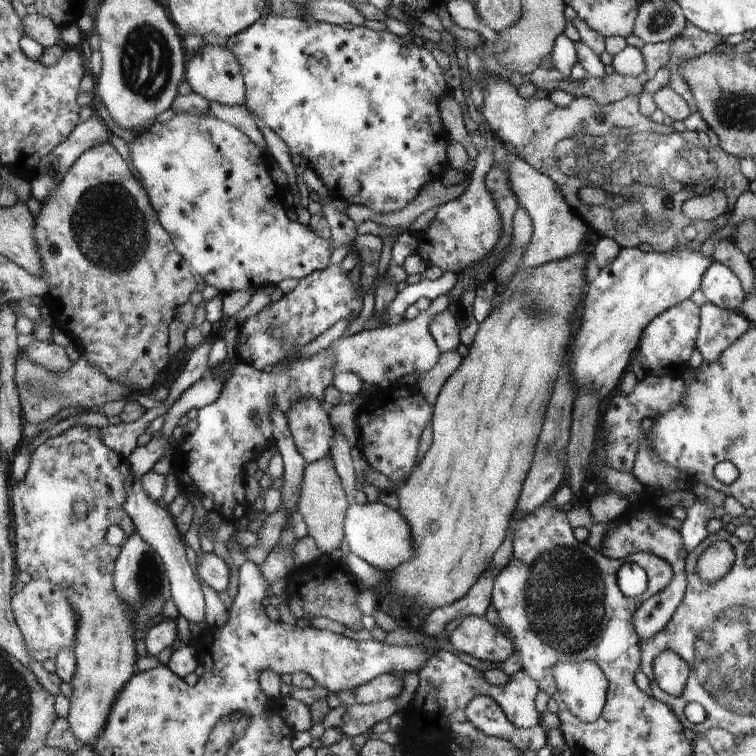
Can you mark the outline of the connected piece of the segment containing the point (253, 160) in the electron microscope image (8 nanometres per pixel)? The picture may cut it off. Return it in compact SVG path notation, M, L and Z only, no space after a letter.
M176 113L170 121L153 125L148 130L144 130L142 134L136 136L134 142L129 146L129 155L130 162L142 176L145 191L148 193L149 199L157 212L158 220L161 221L164 230L169 232L181 255L190 261L190 266L194 268L194 272L198 273L201 284L209 284L219 290L220 293L226 294L232 292L232 290L254 290L254 286L264 286L264 284L277 285L284 278L304 279L305 276L312 274L314 271L321 271L329 267L330 258L335 249L333 240L331 238L321 238L312 232L310 228L306 228L300 221L292 222L292 220L288 220L282 204L274 202L276 186L274 186L274 182L272 182L272 178L268 174L268 168L266 168L266 162L262 158L260 147L254 144L249 139L249 136L246 136L246 133L243 133L241 129L236 128L234 125L221 121L216 117L197 118L196 115Z

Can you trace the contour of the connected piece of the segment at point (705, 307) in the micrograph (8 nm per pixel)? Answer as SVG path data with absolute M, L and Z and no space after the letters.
M704 303L701 308L701 332L697 345L706 365L718 362L719 356L752 325L742 313Z

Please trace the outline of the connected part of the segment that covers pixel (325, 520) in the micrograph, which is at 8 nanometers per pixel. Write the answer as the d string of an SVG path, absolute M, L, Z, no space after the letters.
M331 456L307 463L301 482L301 495L297 510L302 513L309 536L314 539L322 554L330 554L342 544L342 538L344 538L342 532L345 532L344 516L347 516L346 510L349 510L350 505L346 500L342 482L340 482Z

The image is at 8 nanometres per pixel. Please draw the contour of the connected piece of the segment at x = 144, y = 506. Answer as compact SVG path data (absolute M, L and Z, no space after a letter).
M128 464L126 472L127 476L123 480L123 486L128 498L124 502L124 510L132 517L135 531L142 537L142 540L152 546L161 556L171 586L171 599L174 601L179 614L191 624L202 625L206 622L205 596L201 584L186 558L187 544L178 532L175 521L168 515L170 512L167 508L158 505L157 501L153 501L143 490L141 487L142 477L134 472L134 468L130 464Z

